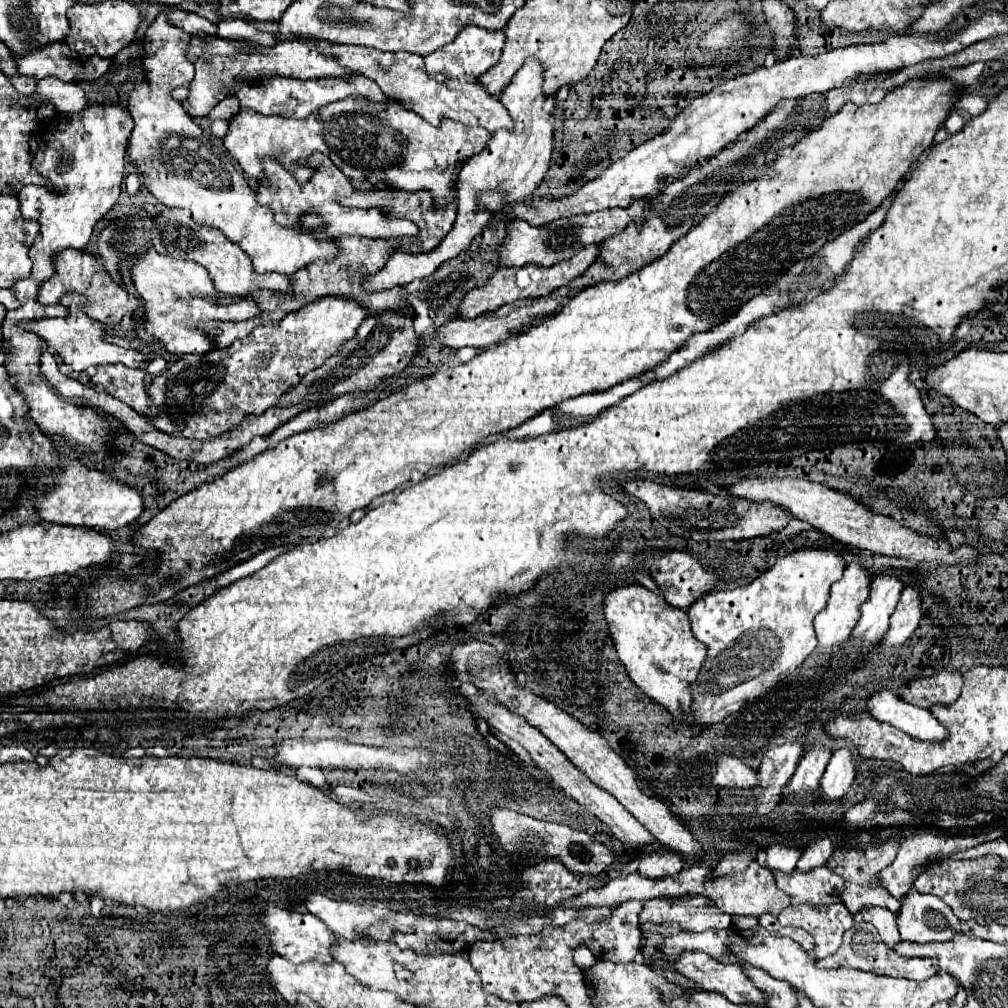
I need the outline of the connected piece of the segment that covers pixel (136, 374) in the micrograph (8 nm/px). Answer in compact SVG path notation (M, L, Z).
M99 365L91 375L91 385L101 385L109 395L125 401L141 415L155 415L155 407L147 405L145 371L127 369L123 365Z

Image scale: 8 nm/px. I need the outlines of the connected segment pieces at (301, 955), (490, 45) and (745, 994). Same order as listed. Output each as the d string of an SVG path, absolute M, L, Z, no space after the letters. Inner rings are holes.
M269 909L263 913L261 923L265 925L265 931L269 933L271 947L277 955L283 955L291 963L331 963L335 961L331 955L331 947L337 943L337 935L315 915L311 913L299 913L299 911L287 911L287 909Z
M465 27L461 31L461 35L447 47L433 51L431 55L425 57L425 67L429 75L441 73L447 79L459 79L461 83L469 81L469 83L479 83L479 77L483 73L487 73L501 57L501 47L503 47L505 35L503 31L487 31L487 29L479 29L479 27Z
M687 953L681 955L673 967L685 977L693 979L705 991L721 993L731 1003L753 1003L753 1005L767 1003L767 993L759 991L755 983L751 983L749 975L745 975L741 965L735 963L725 965L703 953Z

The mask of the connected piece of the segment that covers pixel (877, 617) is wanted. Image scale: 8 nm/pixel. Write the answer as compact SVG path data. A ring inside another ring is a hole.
M879 575L879 577L875 577L873 583L871 583L869 599L861 607L861 617L859 617L857 625L851 631L851 637L855 641L861 641L863 647L881 643L881 639L885 637L885 633L889 631L889 617L891 617L897 601L899 601L901 591L903 591L903 581L899 581L897 577L893 577L893 575Z

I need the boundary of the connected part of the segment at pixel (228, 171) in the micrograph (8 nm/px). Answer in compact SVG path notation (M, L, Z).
M167 5L145 33L147 57L143 69L147 71L145 83L131 91L129 111L135 127L129 137L129 157L143 177L145 187L157 197L159 203L177 209L189 209L197 223L215 227L239 245L253 261L257 273L283 273L293 277L295 271L315 263L333 261L339 257L339 247L333 241L321 243L313 235L299 233L295 229L281 227L273 221L267 207L259 205L257 193L243 179L231 159L219 151L221 147L183 111L181 103L171 97L171 89L189 85L193 79L193 67L185 51L189 47L189 35L171 25L167 15L177 7Z

